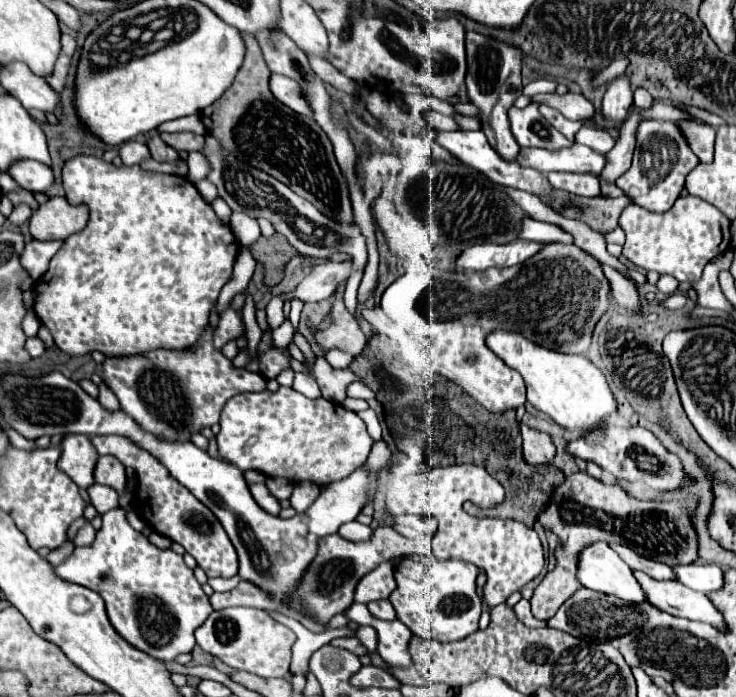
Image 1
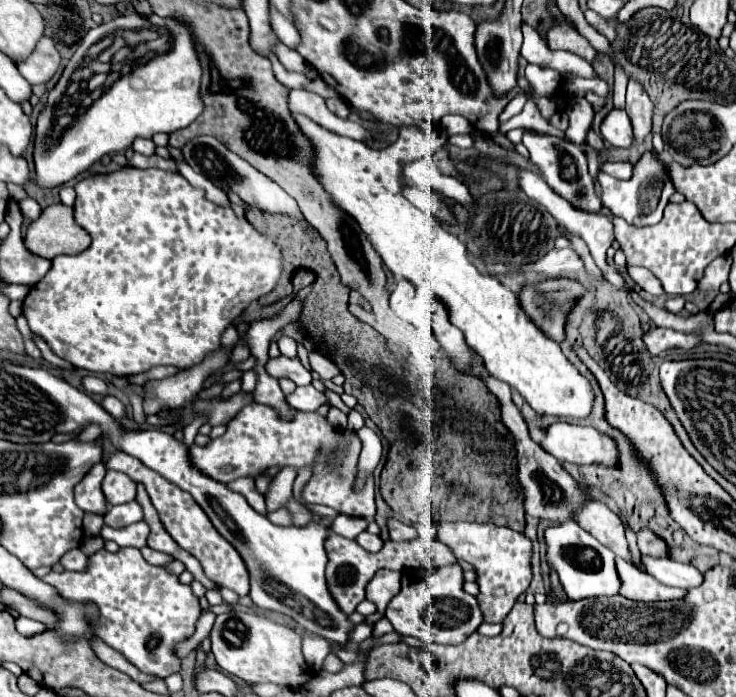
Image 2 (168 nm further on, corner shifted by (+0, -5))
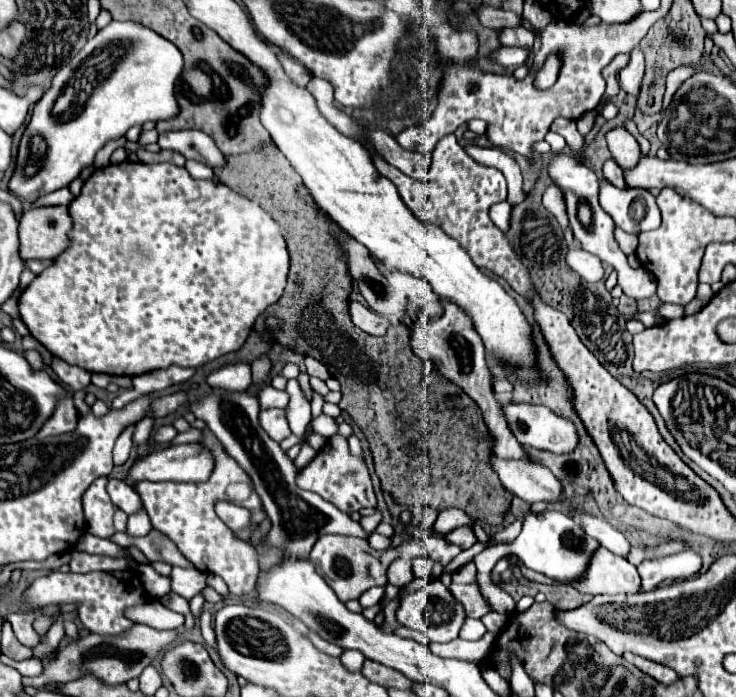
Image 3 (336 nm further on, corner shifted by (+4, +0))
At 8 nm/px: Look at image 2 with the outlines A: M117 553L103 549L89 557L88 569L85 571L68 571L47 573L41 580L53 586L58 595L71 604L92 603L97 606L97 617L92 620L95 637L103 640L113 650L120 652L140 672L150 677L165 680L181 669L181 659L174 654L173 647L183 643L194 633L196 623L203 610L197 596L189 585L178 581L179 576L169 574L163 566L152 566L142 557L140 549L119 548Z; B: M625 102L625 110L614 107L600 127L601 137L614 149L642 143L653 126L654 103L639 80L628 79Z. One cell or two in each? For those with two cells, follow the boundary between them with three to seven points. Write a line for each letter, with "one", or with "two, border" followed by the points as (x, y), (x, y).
A: one
B: two, border (625, 110), (632, 126), (634, 143)

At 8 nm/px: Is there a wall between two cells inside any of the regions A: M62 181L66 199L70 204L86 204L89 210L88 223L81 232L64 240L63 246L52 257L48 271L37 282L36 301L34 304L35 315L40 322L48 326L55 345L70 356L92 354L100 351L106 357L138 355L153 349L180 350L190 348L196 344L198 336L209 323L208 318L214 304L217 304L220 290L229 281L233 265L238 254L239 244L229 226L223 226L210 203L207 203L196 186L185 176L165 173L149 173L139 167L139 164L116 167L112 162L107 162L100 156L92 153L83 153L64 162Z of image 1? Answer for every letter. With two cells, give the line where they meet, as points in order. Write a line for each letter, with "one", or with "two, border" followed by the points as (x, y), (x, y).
A: one

